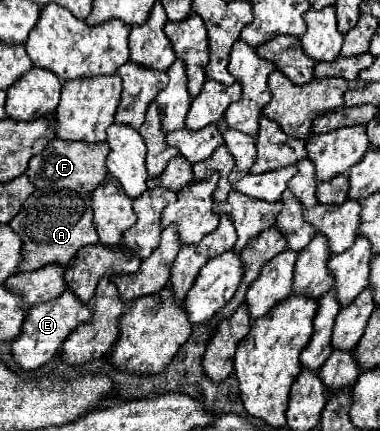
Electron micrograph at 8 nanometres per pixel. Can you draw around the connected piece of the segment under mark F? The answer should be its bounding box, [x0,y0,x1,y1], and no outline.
[27,138,109,192]

